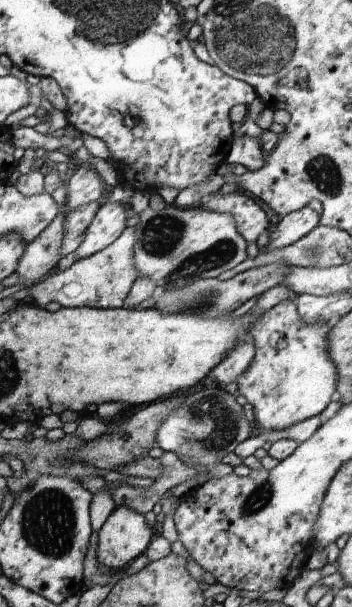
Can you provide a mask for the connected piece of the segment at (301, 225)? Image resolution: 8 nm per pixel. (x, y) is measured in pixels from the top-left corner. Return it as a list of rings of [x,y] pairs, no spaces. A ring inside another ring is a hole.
[[[308,206],[284,216],[270,232],[270,243],[263,253],[270,253],[295,244],[319,226],[319,218],[320,215]]]

